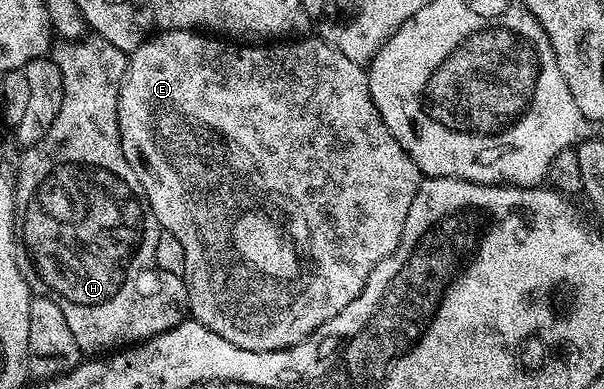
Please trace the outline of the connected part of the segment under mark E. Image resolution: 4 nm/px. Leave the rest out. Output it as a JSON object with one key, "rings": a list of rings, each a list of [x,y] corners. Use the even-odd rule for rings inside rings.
{"rings":[[[197,30],[154,33],[135,51],[129,52],[126,75],[122,78],[118,94],[122,152],[134,167],[159,228],[178,239],[182,246],[189,314],[203,323],[207,331],[224,337],[224,341],[240,349],[279,351],[307,339],[316,328],[324,325],[324,321],[336,317],[336,313],[340,313],[344,305],[352,302],[364,289],[366,278],[376,264],[384,261],[384,257],[400,245],[404,221],[408,217],[408,209],[412,209],[412,197],[416,197],[424,178],[400,141],[392,137],[388,125],[384,125],[372,101],[368,74],[363,64],[348,61],[348,57],[344,57],[344,53],[336,50],[325,38],[302,38],[306,37],[258,45],[262,47],[241,47],[238,44],[241,42],[211,37]]]}

